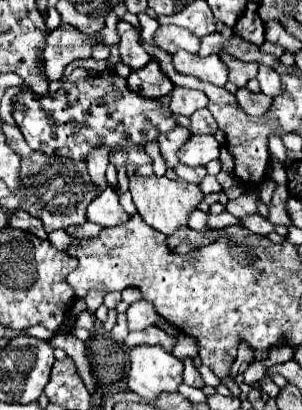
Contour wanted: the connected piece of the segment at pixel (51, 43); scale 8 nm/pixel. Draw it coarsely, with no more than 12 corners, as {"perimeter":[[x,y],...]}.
{"perimeter":[[71,25],[57,27],[45,43],[49,81],[91,57],[93,39]]}

